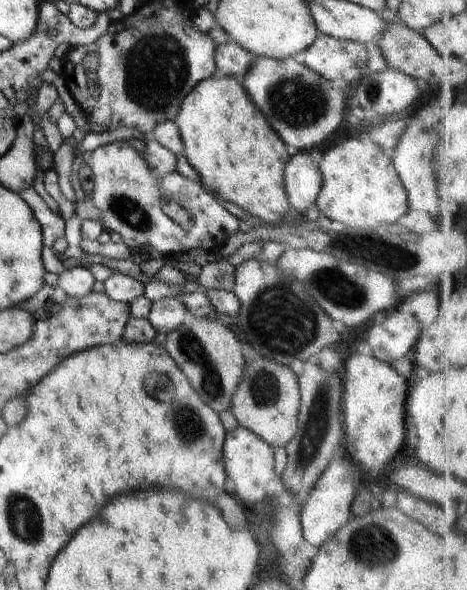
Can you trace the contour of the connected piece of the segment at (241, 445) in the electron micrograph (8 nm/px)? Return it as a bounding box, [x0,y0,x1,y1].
[222,425,276,504]

